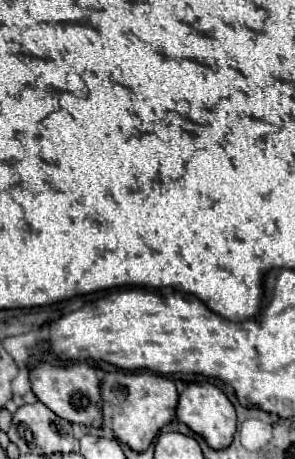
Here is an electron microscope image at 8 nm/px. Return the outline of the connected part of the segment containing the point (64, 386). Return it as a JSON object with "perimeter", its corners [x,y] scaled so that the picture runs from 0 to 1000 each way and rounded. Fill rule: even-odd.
{"perimeter":[[[146,791],[105,804],[105,834],[125,869],[159,882],[193,908],[214,908],[220,917],[261,926],[322,926],[322,917],[342,913],[336,826],[322,804],[295,791],[254,791],[241,800],[180,800],[166,791]]]}

